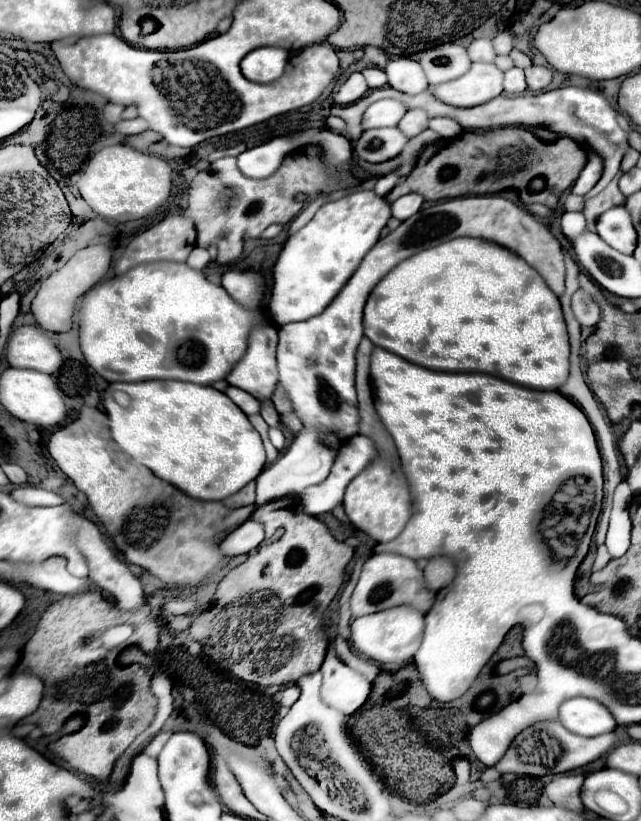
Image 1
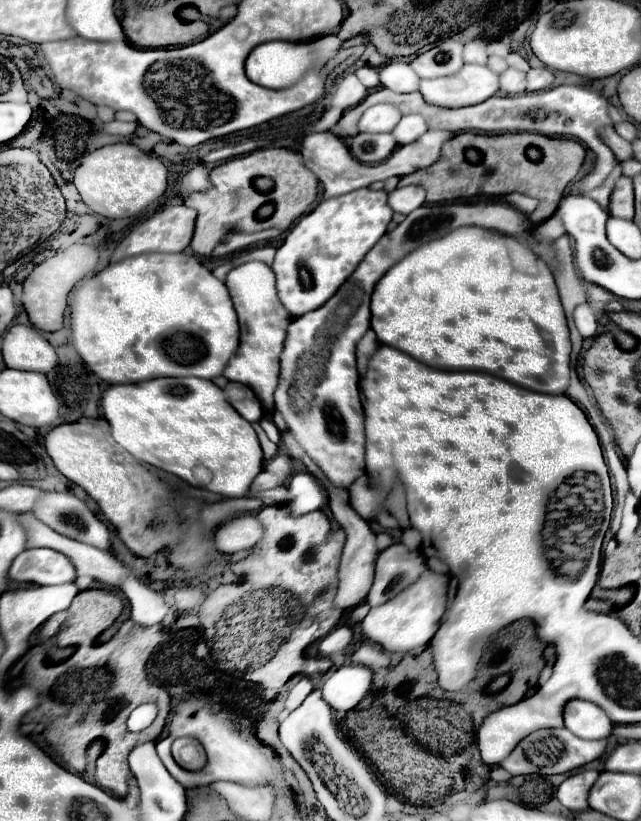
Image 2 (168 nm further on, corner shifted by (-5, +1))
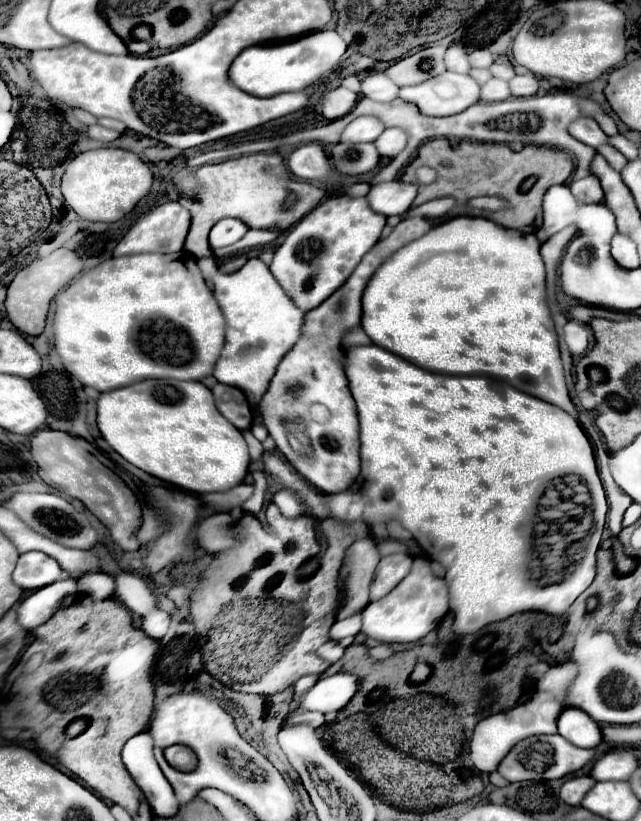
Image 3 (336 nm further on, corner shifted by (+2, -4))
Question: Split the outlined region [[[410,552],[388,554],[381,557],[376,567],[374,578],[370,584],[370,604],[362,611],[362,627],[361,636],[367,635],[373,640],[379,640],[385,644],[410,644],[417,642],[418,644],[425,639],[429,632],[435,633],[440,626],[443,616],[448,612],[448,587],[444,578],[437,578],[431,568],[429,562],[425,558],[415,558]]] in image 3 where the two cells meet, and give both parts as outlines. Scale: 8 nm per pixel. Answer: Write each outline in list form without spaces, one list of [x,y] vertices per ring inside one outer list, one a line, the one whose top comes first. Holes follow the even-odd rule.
[[[408,553],[388,554],[381,557],[376,567],[374,578],[370,584],[370,602],[381,600],[410,574],[413,557]]]
[[[415,558],[410,574],[397,584],[390,594],[370,602],[362,611],[361,636],[367,635],[373,640],[385,644],[418,644],[429,632],[435,633],[443,616],[448,612],[448,587],[444,578],[437,578],[425,558]]]

